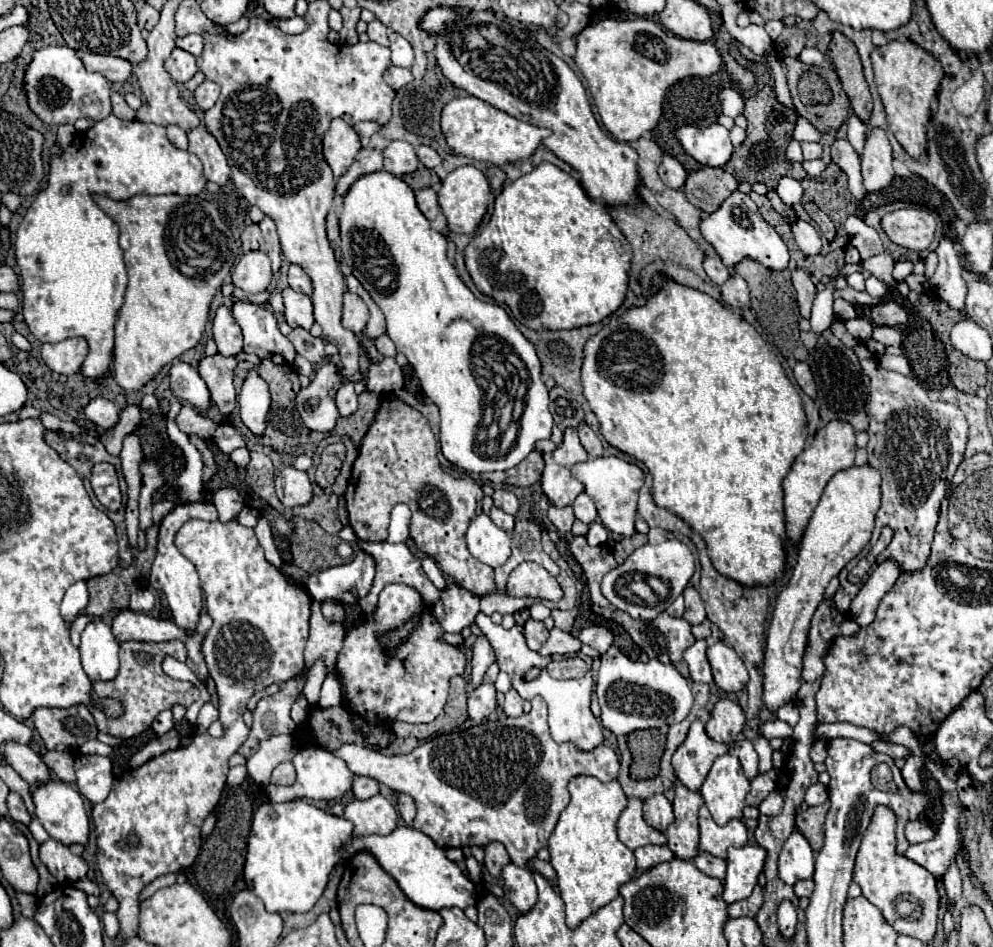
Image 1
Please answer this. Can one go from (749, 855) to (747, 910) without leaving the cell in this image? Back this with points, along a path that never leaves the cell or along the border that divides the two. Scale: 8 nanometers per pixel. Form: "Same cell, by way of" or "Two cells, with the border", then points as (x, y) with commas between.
Two cells, with the border (739, 902), (748, 899), (751, 896), (751, 893), (753, 892), (753, 889), (756, 887), (757, 884)

